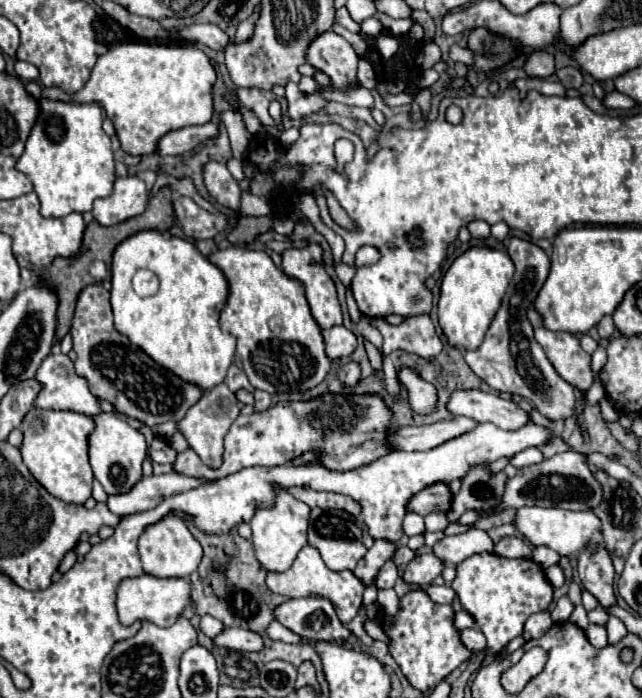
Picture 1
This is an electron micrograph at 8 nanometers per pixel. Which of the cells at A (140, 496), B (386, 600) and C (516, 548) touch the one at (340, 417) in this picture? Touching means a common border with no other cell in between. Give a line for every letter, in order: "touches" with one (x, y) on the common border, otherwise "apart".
A: touches (193, 476)
B: apart
C: apart

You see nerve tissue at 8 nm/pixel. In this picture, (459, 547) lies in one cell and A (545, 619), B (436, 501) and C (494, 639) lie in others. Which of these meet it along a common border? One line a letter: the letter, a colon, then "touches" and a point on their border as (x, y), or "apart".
A: apart
B: apart
C: touches (474, 554)

